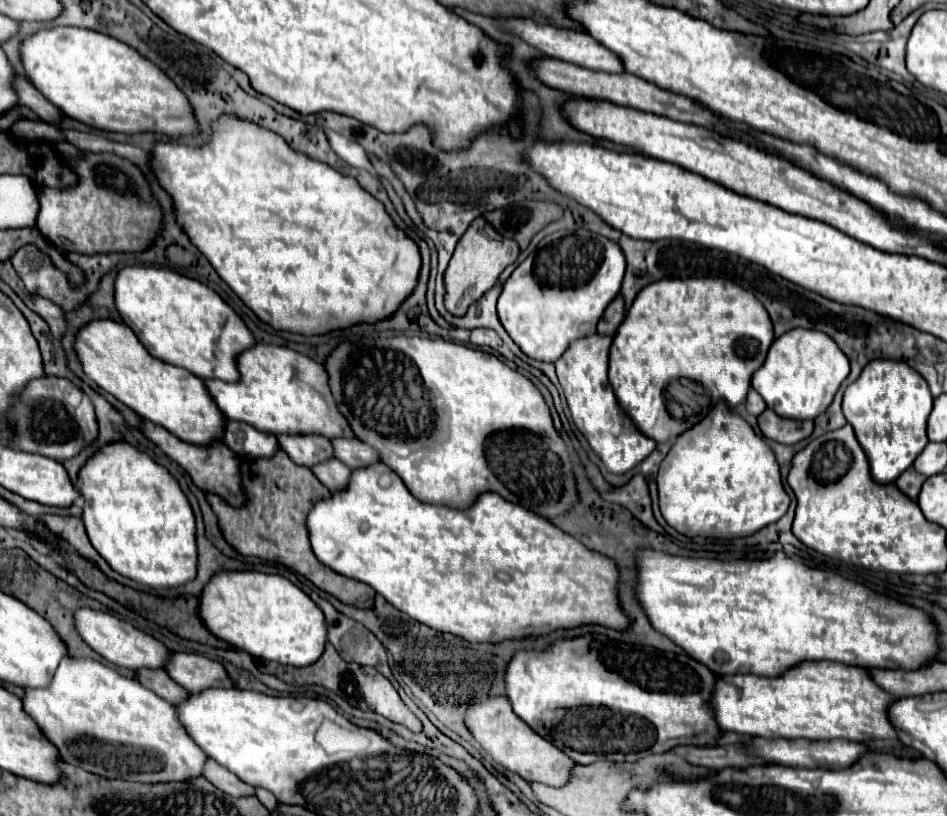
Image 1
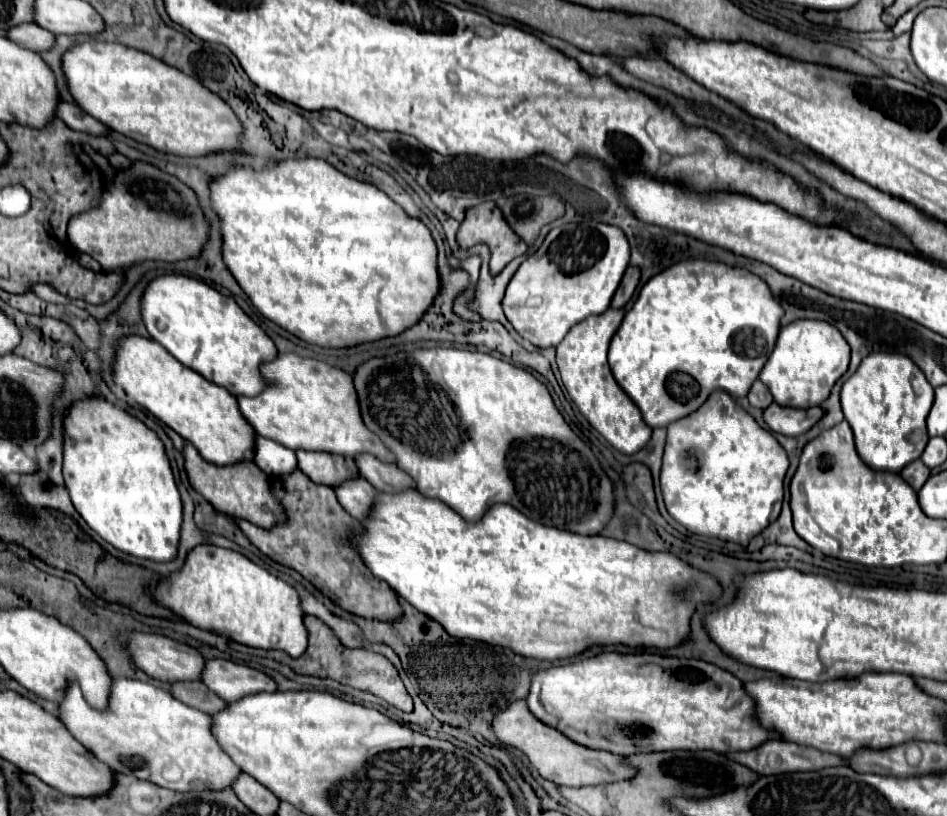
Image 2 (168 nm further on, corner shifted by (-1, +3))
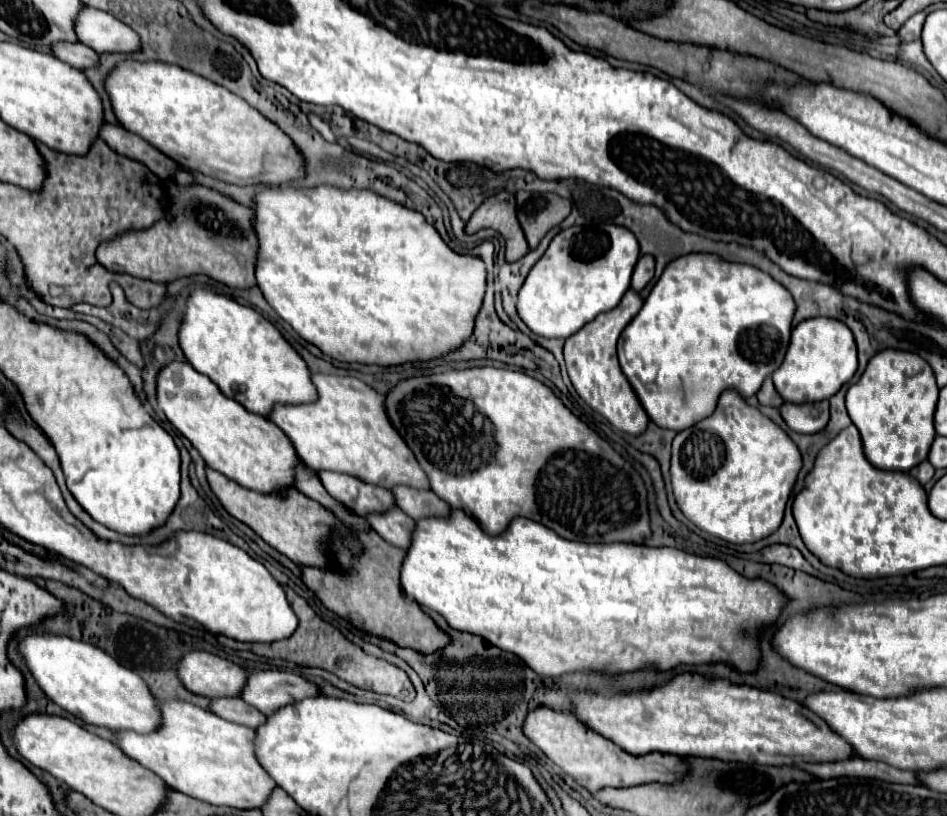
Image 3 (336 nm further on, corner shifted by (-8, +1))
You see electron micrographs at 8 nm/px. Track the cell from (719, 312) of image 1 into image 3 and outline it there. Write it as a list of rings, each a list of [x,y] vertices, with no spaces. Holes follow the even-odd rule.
[[[689,253],[689,255],[683,255],[675,261],[671,261],[663,275],[659,277],[659,281],[655,283],[655,287],[651,289],[649,297],[645,299],[641,311],[637,313],[637,317],[625,327],[625,331],[621,333],[619,337],[619,345],[617,345],[617,351],[619,351],[619,363],[621,363],[621,369],[623,373],[627,375],[631,387],[635,389],[643,409],[647,411],[649,419],[653,423],[657,423],[659,427],[665,427],[665,429],[673,429],[673,431],[683,431],[695,423],[699,423],[701,419],[709,417],[713,411],[715,411],[715,405],[717,405],[717,399],[721,395],[721,391],[725,389],[735,389],[739,391],[743,397],[751,397],[759,391],[761,383],[765,381],[765,377],[769,377],[781,363],[783,363],[783,357],[785,357],[785,351],[787,351],[787,345],[789,345],[789,337],[791,337],[791,325],[793,325],[793,315],[795,315],[795,301],[791,297],[791,293],[787,293],[787,289],[783,289],[781,283],[777,283],[771,275],[763,273],[761,269],[753,267],[753,265],[745,265],[745,263],[733,263],[733,261],[725,261],[721,259],[719,255],[715,253]]]

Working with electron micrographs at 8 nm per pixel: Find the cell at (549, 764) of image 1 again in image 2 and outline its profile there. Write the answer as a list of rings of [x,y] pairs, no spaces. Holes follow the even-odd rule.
[[[514,701],[504,711],[496,713],[494,719],[492,719],[492,729],[494,729],[494,735],[496,735],[496,739],[500,743],[520,749],[528,757],[532,767],[544,779],[548,779],[548,781],[552,781],[556,785],[566,785],[566,787],[600,785],[600,783],[612,783],[612,781],[630,779],[634,775],[634,771],[624,765],[624,757],[612,755],[608,751],[592,751],[588,747],[572,743],[568,737],[564,737],[556,729],[552,729],[552,727],[544,725],[542,721],[538,721],[528,711],[524,701]],[[598,757],[600,757],[600,765],[598,765]]]

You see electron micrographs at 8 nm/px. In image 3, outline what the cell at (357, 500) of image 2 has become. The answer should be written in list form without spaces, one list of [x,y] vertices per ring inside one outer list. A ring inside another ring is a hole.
[[[393,507],[383,515],[369,515],[367,521],[387,543],[401,547],[405,551],[409,549],[415,531],[415,519],[405,515],[399,507]]]

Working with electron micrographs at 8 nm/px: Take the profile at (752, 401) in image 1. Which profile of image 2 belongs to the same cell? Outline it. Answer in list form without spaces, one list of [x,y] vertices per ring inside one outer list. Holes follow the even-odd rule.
[[[756,381],[756,383],[752,385],[750,393],[748,393],[748,401],[750,401],[750,405],[752,405],[752,407],[766,409],[774,399],[772,399],[772,395],[768,393],[768,389],[766,389],[760,381]]]

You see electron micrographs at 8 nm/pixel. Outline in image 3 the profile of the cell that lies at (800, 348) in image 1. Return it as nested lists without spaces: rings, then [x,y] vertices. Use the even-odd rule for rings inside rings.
[[[829,317],[801,321],[791,335],[791,343],[781,367],[773,373],[779,395],[789,403],[807,403],[833,397],[857,371],[857,347],[851,329]]]

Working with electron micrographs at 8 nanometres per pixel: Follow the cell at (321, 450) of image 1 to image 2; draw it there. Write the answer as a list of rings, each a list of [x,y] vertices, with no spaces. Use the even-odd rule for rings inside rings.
[[[296,449],[296,459],[298,459],[298,469],[304,475],[308,475],[314,483],[324,483],[328,487],[346,481],[350,475],[358,475],[352,457],[332,455],[324,451]]]

